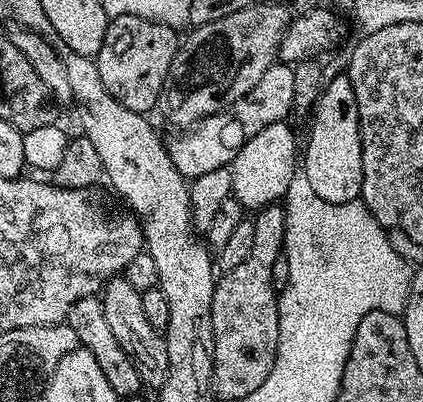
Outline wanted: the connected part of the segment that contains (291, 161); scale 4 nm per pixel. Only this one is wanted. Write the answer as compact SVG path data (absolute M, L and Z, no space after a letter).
M287 121L275 122L258 136L246 140L233 160L230 167L232 172L232 197L244 205L245 211L263 210L265 206L279 203L290 188L290 180L298 173L298 146L296 150L296 134L288 127Z

